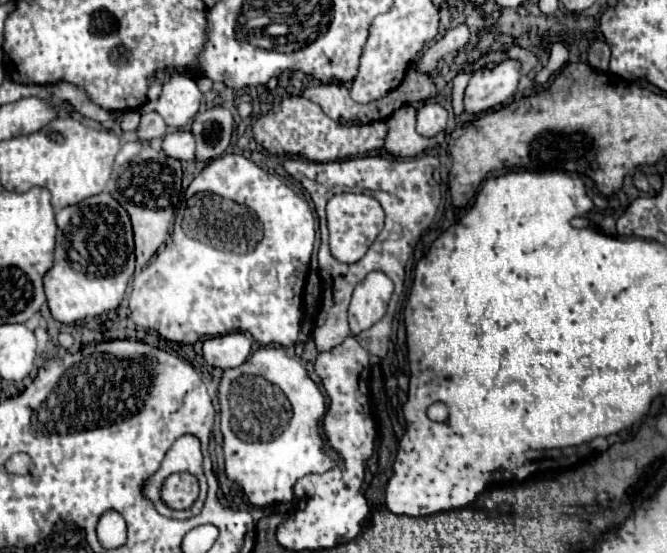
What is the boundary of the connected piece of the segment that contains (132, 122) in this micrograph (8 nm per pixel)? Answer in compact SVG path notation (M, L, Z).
M137 110L129 111L118 120L123 131L135 131L140 123L141 115Z

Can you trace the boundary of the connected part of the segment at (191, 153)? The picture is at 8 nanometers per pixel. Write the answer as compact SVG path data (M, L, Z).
M187 129L173 131L165 135L163 151L173 159L181 159L181 161L195 159L195 135Z

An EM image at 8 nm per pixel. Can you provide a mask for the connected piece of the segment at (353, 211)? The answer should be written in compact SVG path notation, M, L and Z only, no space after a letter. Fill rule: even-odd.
M355 193L335 195L327 203L327 225L329 225L331 253L343 263L359 261L367 253L367 249L371 247L371 243L375 241L379 231L383 229L383 217L385 215L383 215L379 201L373 199L371 195L355 195Z

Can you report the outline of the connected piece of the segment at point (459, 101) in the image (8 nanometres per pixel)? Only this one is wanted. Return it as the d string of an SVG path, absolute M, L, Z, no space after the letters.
M463 71L463 73L455 75L455 79L453 79L453 95L451 97L453 97L455 115L463 113L463 95L465 95L465 87L467 87L471 75L473 75L473 71Z

